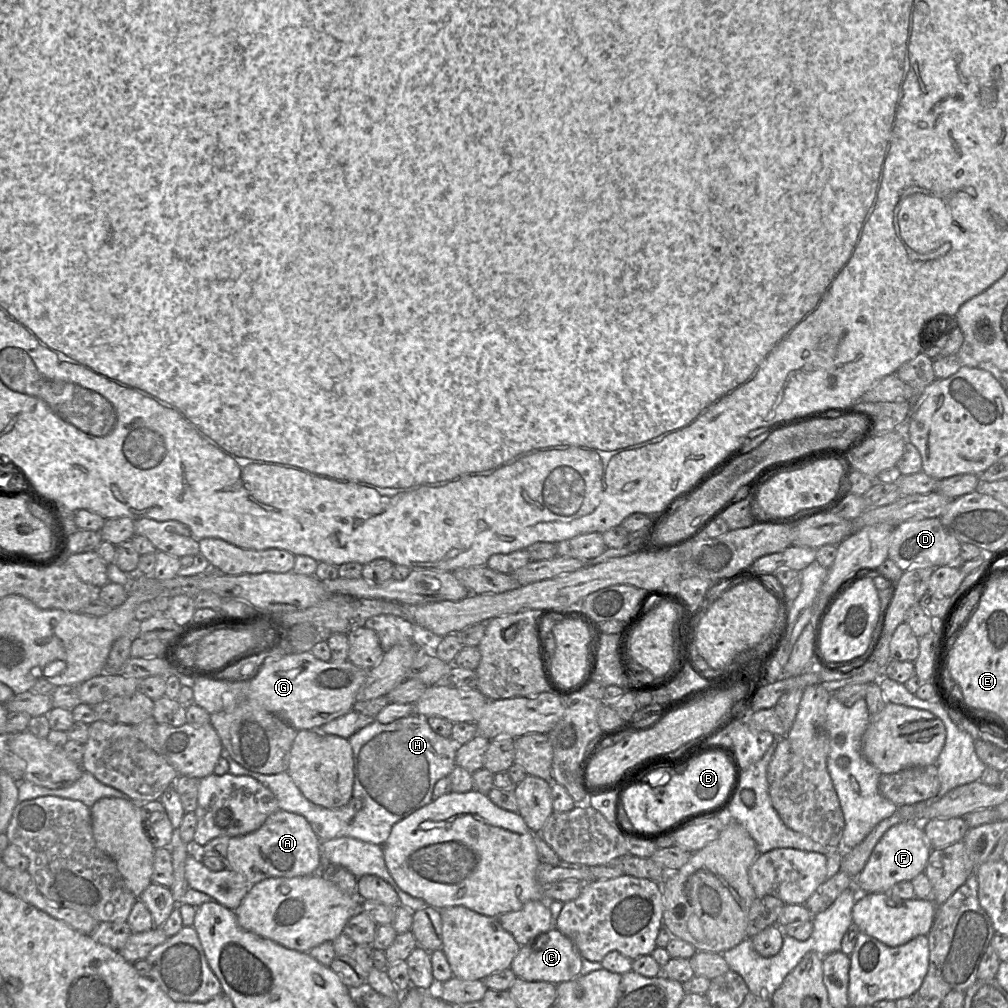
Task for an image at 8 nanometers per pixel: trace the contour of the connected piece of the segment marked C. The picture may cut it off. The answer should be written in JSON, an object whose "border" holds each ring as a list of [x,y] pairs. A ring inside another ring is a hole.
{"border":[[[556,927],[540,936],[535,944],[520,947],[510,966],[515,976],[528,982],[544,981],[554,985],[578,977],[581,973],[583,957],[574,942]]]}

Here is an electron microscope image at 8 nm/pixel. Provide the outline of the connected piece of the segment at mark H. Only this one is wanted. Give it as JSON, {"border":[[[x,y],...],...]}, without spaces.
{"border":[[[412,714],[388,724],[374,721],[348,738],[353,753],[354,784],[350,801],[340,808],[327,809],[307,800],[294,784],[287,772],[264,775],[249,771],[236,763],[223,748],[221,758],[228,763],[228,773],[248,776],[258,780],[275,795],[279,810],[303,816],[320,841],[350,837],[363,842],[382,846],[388,839],[392,827],[415,811],[428,805],[433,799],[433,789],[438,780],[447,777],[456,767],[455,757],[458,744],[451,738],[436,734],[429,726],[427,717]]]}

